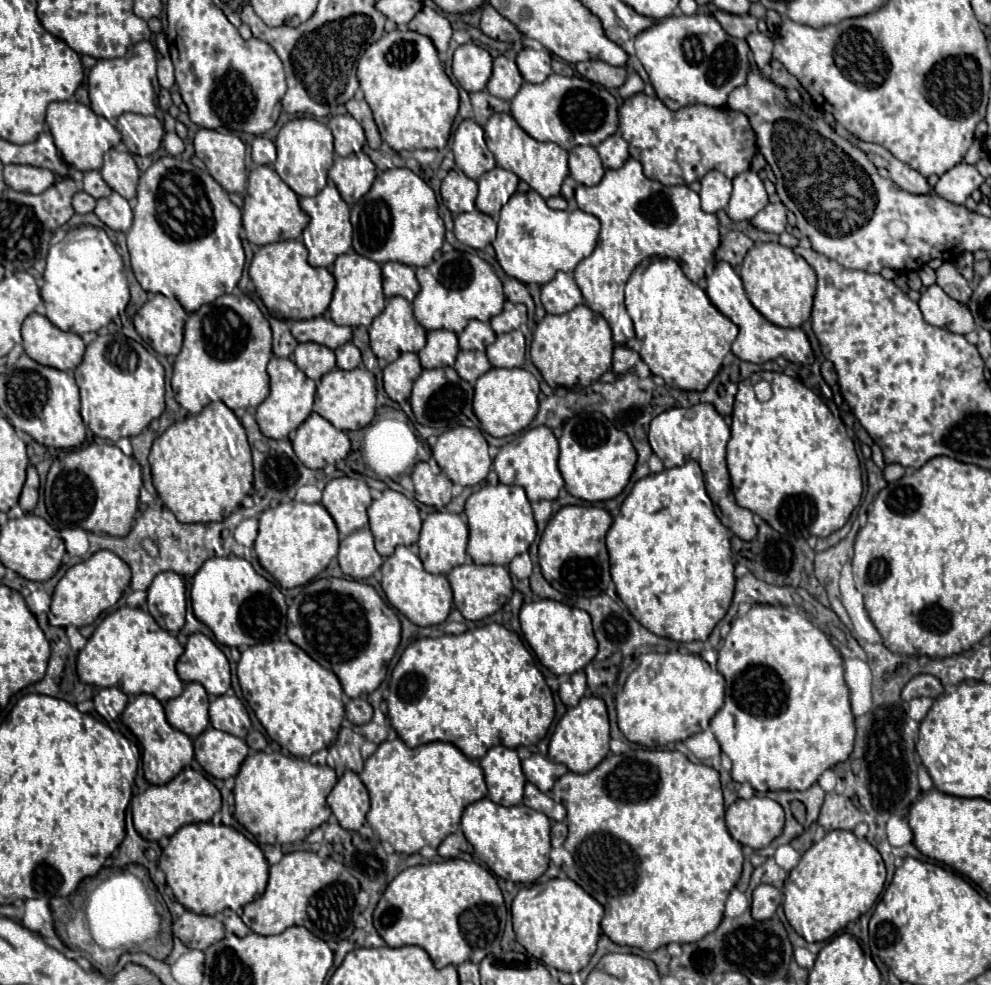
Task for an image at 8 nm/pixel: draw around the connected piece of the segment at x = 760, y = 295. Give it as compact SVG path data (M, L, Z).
M764 242L752 246L740 266L740 278L744 282L748 300L772 324L782 328L798 328L810 318L816 292L816 272L792 248L778 242Z

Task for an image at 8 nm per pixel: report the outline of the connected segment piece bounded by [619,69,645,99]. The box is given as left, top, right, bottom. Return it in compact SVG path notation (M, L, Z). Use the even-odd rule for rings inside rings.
M630 69L627 79L623 86L620 87L619 93L623 99L628 99L636 93L644 90L645 83L640 75L634 70Z

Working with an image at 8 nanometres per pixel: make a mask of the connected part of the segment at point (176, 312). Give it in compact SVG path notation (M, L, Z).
M156 294L134 316L134 328L158 354L176 356L188 314L176 298Z

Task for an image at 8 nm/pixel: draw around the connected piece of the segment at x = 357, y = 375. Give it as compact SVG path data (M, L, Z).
M334 368L320 378L314 398L314 412L334 424L338 430L360 430L368 426L376 412L376 386L374 376L366 368L340 370Z

